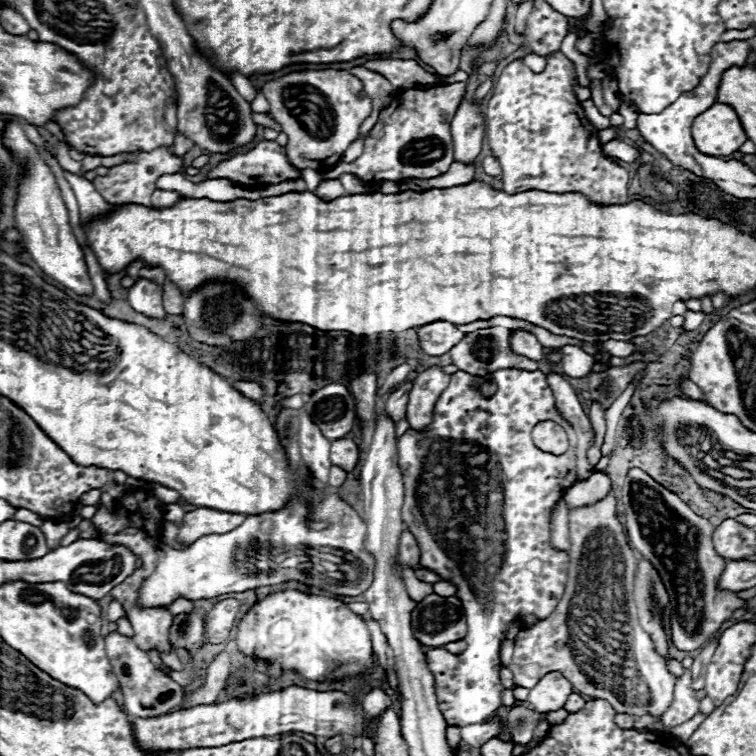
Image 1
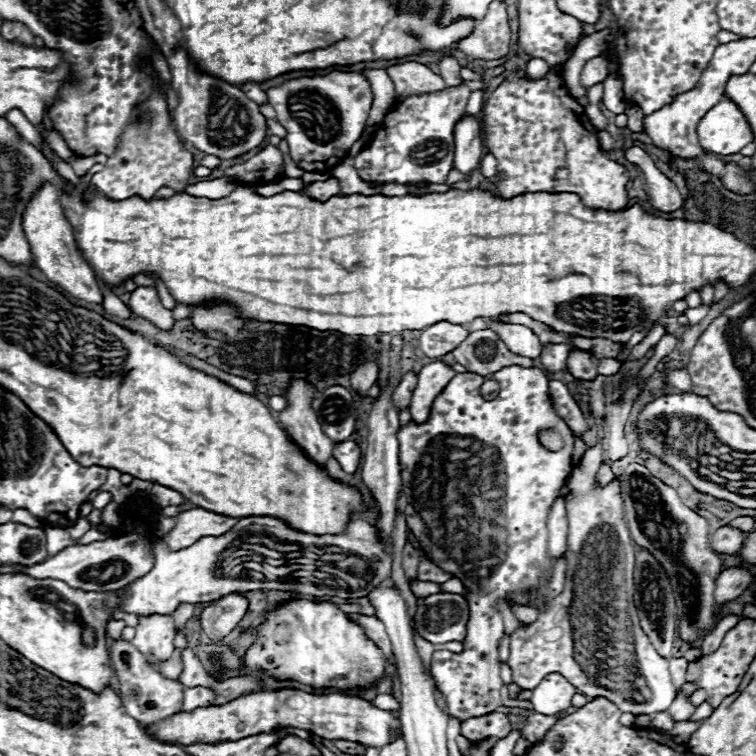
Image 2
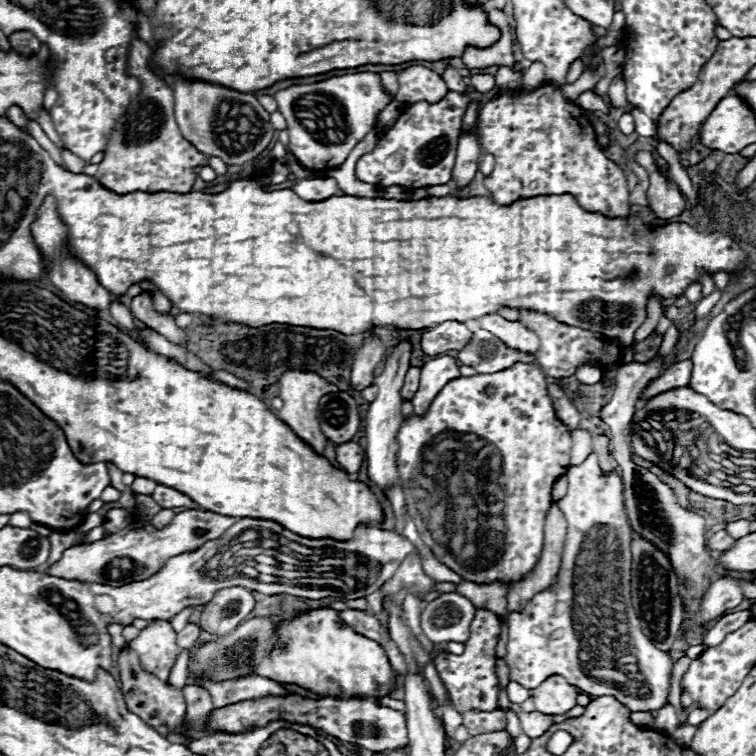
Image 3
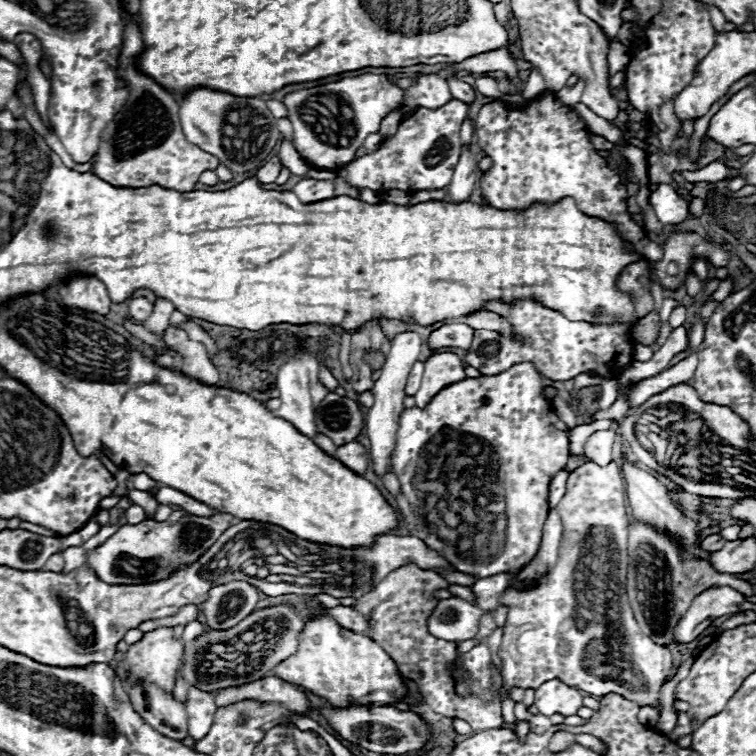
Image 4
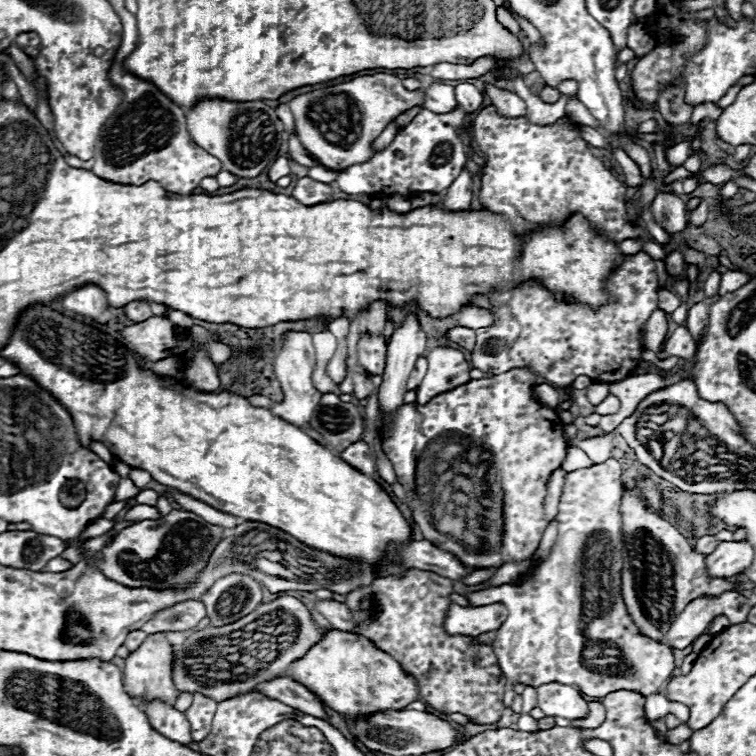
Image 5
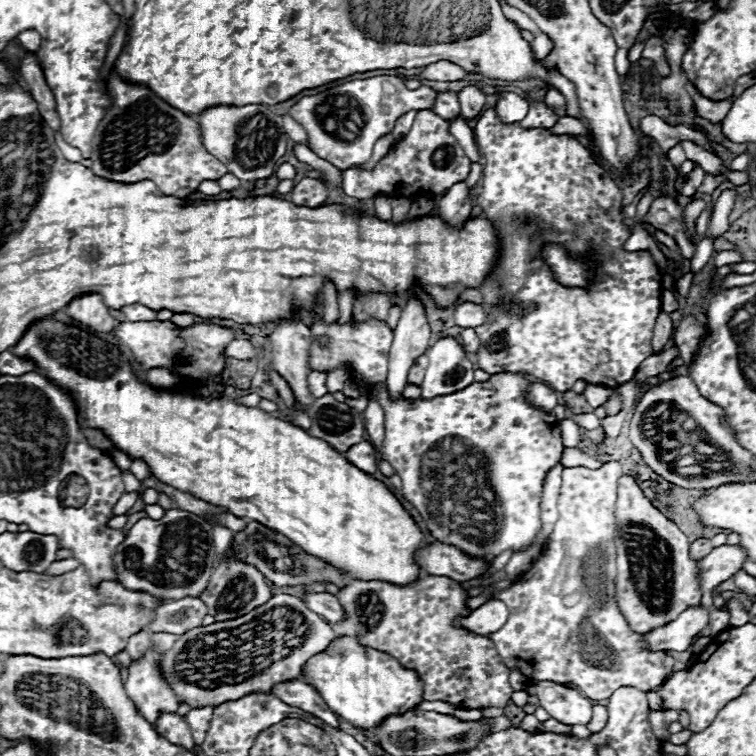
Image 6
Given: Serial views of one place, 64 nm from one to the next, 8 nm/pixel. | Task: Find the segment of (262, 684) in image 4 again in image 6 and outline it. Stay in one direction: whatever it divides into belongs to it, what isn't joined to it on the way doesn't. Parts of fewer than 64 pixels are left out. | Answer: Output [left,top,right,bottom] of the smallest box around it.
[272,680,340,728]

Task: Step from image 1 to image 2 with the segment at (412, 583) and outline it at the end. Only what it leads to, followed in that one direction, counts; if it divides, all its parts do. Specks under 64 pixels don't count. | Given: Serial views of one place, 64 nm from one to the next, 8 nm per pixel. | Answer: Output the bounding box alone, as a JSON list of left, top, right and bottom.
[410,582,442,598]

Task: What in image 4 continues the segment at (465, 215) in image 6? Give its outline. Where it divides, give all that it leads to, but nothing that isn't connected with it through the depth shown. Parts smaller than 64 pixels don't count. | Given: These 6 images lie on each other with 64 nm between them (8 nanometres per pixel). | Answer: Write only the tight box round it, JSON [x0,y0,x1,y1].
[448,146,478,202]

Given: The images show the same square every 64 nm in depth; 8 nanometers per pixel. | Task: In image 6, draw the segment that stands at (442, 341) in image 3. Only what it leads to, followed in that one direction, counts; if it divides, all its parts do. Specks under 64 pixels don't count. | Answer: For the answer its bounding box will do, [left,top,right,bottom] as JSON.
[458,328,480,354]

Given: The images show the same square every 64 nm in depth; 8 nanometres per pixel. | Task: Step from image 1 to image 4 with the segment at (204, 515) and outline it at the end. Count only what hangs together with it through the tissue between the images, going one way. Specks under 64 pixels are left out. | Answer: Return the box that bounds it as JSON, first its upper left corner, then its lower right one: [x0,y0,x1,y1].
[62,510,236,584]

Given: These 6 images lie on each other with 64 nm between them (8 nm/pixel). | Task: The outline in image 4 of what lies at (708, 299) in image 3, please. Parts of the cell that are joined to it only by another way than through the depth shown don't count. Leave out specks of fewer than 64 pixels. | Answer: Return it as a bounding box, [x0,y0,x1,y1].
[710,276,734,302]

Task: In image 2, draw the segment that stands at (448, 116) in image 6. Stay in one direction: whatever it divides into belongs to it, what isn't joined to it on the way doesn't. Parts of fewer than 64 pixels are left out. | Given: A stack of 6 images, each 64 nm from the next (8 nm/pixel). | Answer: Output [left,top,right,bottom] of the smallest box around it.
[388,62,444,98]

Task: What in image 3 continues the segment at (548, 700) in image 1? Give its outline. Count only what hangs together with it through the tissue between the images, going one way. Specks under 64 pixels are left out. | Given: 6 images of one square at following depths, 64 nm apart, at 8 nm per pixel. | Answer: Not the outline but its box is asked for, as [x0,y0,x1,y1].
[532,676,578,714]

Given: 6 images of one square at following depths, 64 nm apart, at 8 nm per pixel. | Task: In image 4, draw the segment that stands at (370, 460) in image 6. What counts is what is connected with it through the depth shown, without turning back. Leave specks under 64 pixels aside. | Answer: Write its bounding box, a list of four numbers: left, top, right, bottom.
[336,442,370,474]

